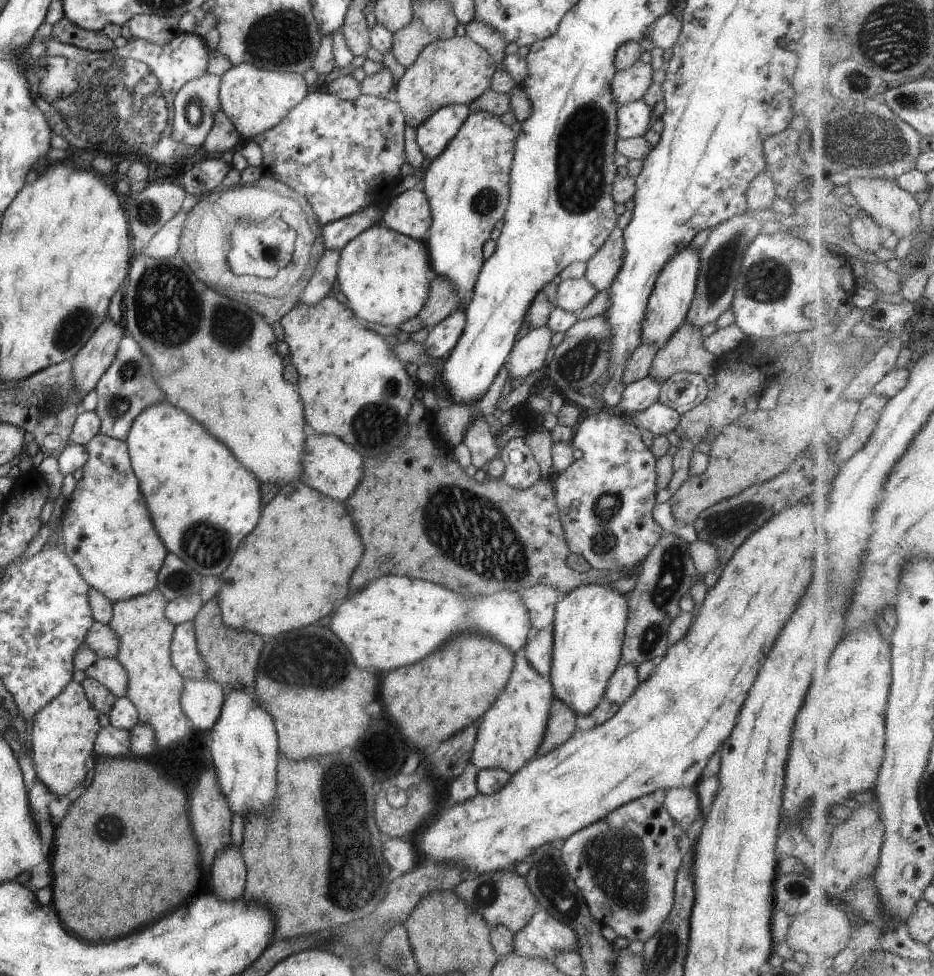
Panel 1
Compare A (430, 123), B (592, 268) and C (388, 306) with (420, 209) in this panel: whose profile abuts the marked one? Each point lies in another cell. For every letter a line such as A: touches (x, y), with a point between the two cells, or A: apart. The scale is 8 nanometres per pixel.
A: apart
B: apart
C: touches (398, 232)

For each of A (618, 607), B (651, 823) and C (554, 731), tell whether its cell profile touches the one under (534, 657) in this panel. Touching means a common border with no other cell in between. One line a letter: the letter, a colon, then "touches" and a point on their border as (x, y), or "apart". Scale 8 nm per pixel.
A: touches (551, 654)
B: apart
C: apart

